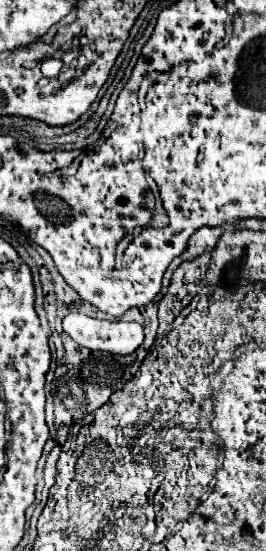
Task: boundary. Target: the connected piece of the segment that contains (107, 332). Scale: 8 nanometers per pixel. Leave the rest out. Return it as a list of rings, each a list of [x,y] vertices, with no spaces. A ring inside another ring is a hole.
[[[73,312],[63,318],[63,332],[79,346],[111,354],[133,354],[143,344],[143,328],[137,322],[109,322]]]

